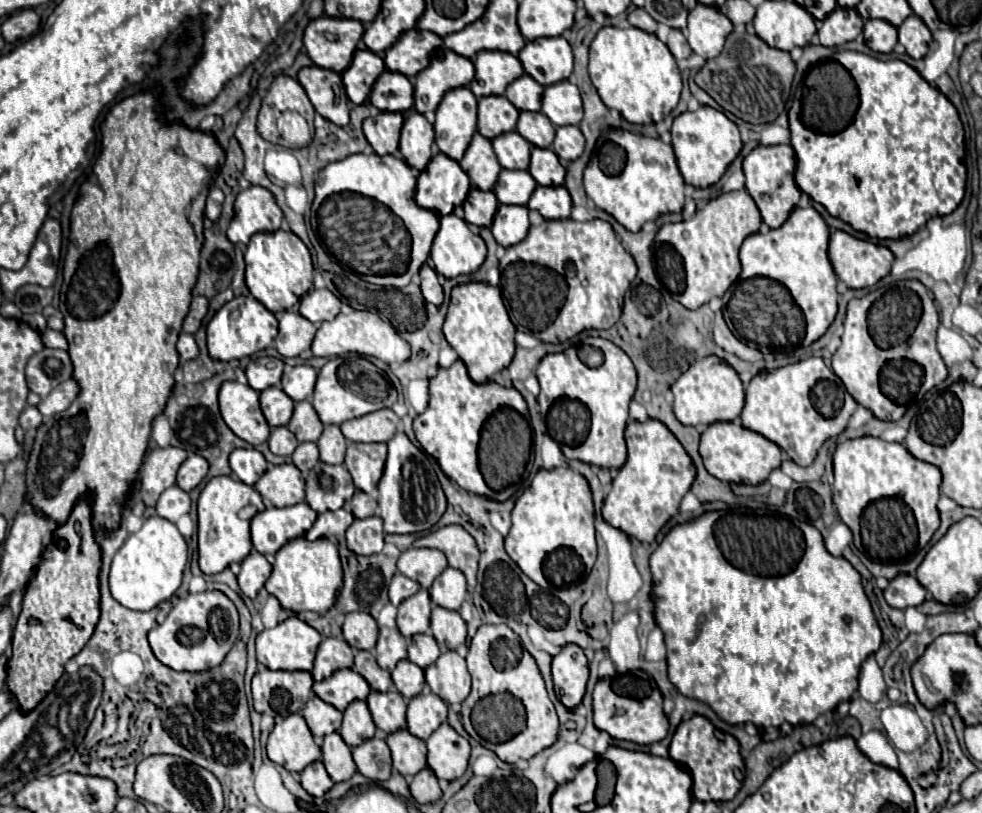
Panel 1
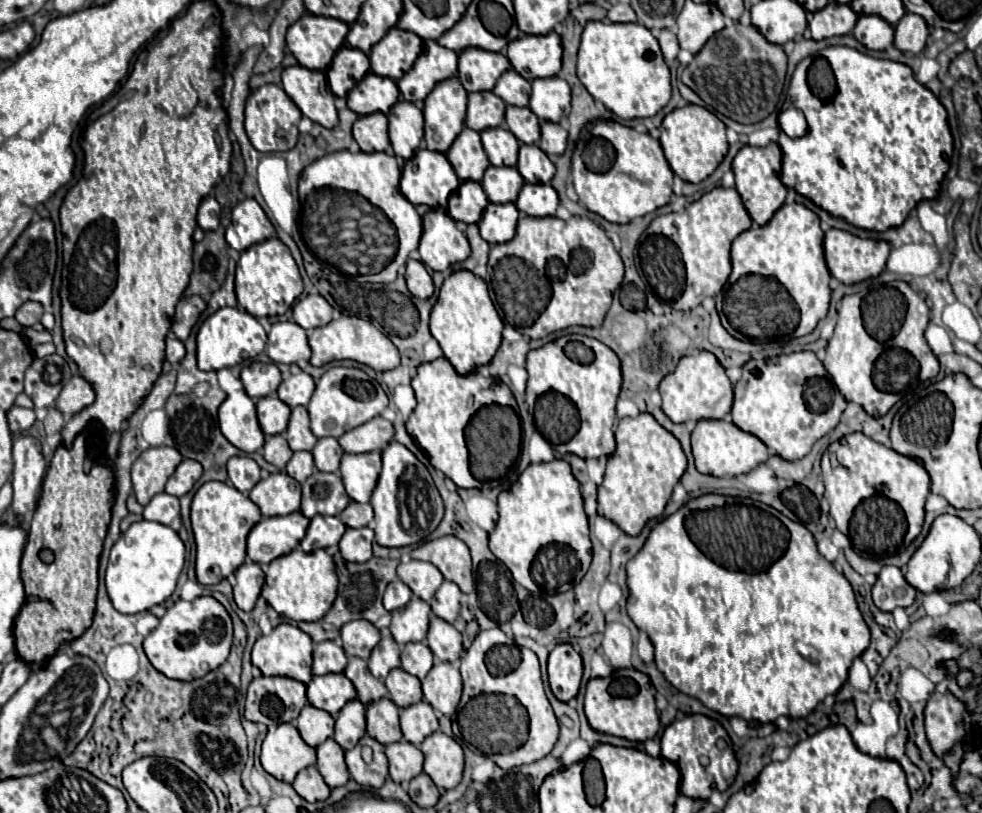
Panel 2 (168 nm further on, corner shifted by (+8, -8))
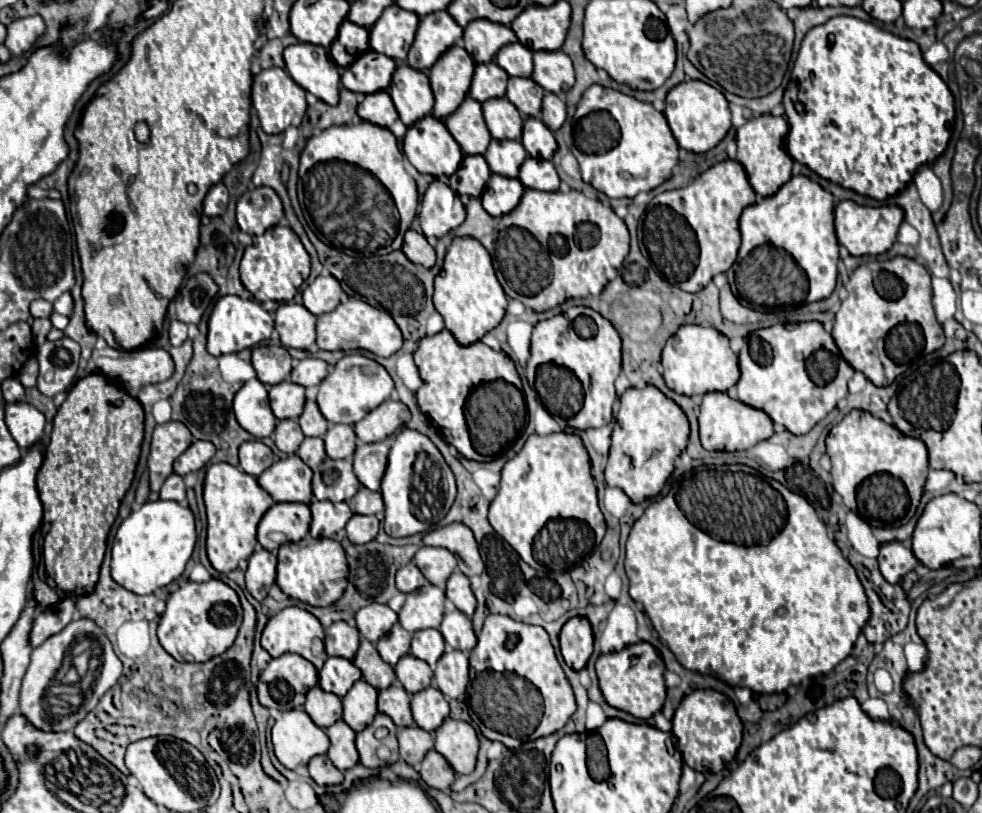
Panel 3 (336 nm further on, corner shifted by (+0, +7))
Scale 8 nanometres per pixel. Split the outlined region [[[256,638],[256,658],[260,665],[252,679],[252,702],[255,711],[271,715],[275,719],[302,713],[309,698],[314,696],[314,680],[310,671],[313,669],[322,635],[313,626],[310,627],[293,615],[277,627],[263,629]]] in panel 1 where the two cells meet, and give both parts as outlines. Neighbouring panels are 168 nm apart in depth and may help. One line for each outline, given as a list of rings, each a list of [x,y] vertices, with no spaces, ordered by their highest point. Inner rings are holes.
[[[293,615],[279,623],[277,627],[263,629],[256,638],[256,658],[260,665],[272,671],[311,671],[322,635],[313,626],[310,627],[308,623]]]
[[[259,665],[252,679],[253,707],[260,714],[281,718],[300,714],[314,696],[310,671],[272,671]]]

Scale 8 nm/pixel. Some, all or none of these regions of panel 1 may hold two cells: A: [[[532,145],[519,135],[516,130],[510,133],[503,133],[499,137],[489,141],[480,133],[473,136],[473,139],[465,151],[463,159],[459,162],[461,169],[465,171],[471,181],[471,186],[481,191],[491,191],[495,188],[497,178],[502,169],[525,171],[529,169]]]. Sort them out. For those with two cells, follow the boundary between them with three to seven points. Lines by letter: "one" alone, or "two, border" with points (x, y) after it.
A: two, border (492, 141), (493, 152), (502, 168)

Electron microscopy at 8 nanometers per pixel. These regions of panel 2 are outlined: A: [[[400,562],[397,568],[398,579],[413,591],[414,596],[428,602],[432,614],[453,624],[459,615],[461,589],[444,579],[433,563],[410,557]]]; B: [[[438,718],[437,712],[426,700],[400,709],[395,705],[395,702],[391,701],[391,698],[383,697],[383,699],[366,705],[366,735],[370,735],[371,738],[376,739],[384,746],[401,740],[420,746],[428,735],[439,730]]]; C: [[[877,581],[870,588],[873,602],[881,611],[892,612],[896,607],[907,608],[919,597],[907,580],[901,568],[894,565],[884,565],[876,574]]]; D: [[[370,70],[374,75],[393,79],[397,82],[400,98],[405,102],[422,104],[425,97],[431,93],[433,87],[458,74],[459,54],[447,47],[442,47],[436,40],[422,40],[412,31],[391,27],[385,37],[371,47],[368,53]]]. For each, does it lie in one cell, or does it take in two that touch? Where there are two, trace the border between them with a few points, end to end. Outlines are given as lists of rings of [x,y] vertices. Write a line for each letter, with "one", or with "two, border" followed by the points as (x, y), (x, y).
A: two, border (446, 580), (436, 589), (430, 602)
B: two, border (400, 709), (399, 727), (404, 739)
C: one
D: two, border (423, 40), (421, 50), (415, 61), (397, 81)

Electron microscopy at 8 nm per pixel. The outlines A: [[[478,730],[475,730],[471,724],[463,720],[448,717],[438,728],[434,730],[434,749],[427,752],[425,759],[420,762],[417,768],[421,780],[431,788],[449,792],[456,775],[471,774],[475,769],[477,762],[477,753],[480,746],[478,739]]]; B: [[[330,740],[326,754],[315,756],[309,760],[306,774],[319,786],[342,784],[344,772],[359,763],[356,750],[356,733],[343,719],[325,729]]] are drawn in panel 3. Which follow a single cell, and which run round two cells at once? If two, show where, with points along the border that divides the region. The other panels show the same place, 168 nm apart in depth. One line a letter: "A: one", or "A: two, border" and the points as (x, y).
A: two, border (434, 750), (446, 760), (456, 774)
B: two, border (326, 754), (328, 760), (343, 773)

